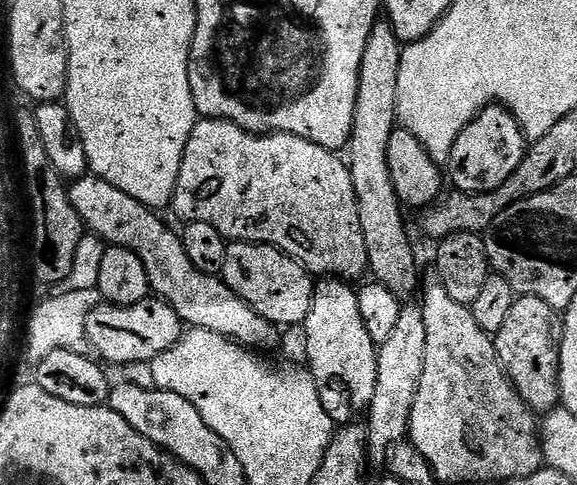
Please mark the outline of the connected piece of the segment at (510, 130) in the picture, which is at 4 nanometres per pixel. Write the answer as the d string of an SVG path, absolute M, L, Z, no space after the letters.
M501 105L485 107L462 130L460 137L456 137L456 145L452 145L448 179L454 182L453 190L488 193L492 189L500 189L500 185L504 185L504 181L516 173L520 161L524 161L527 146L526 134L509 109Z

